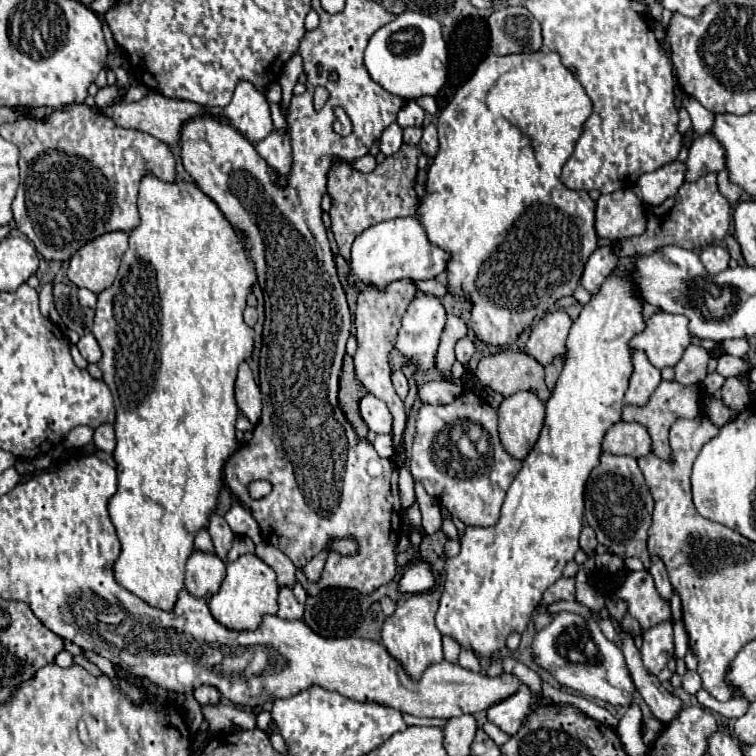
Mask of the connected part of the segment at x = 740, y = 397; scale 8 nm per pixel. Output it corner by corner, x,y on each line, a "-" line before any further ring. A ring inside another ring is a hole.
729,377
721,387
721,399
729,409
733,409
735,413
741,413
749,403
749,389
745,381
739,377

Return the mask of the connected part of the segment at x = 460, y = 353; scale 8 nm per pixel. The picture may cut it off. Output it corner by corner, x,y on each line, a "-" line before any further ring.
464,338
460,339
455,345
456,360
466,365
476,351
475,345
472,341
469,344
464,344

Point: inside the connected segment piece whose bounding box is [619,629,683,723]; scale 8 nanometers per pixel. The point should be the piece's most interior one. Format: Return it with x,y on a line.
665,707

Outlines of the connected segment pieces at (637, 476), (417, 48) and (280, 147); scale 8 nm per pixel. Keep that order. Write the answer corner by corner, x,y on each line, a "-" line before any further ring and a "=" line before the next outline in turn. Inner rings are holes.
601,453
599,465
585,485
585,519
593,527
597,541
617,557
641,557
647,551
647,531
651,525
653,497
645,485
637,459
627,455
=
405,11
391,23
377,29
365,49
365,67
375,83
401,99
435,97
447,81
447,45
441,37
441,25
427,15
=
273,131
269,137
255,143
255,149
267,161
267,165
277,173
277,185
279,187
287,185
289,171
291,171
289,135
281,135
279,131

